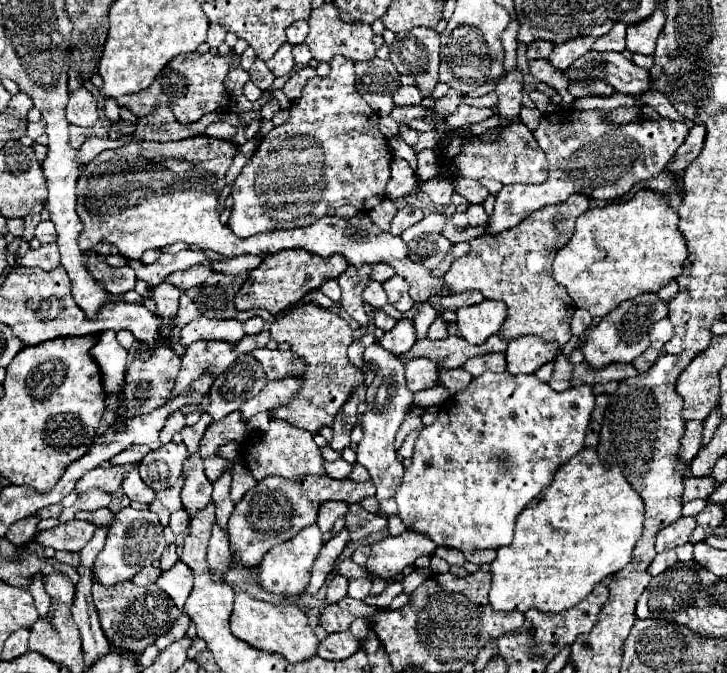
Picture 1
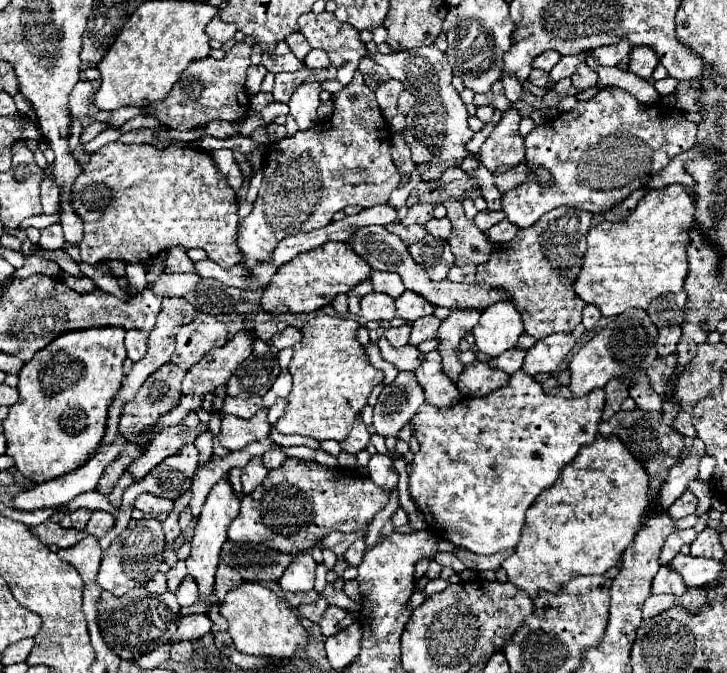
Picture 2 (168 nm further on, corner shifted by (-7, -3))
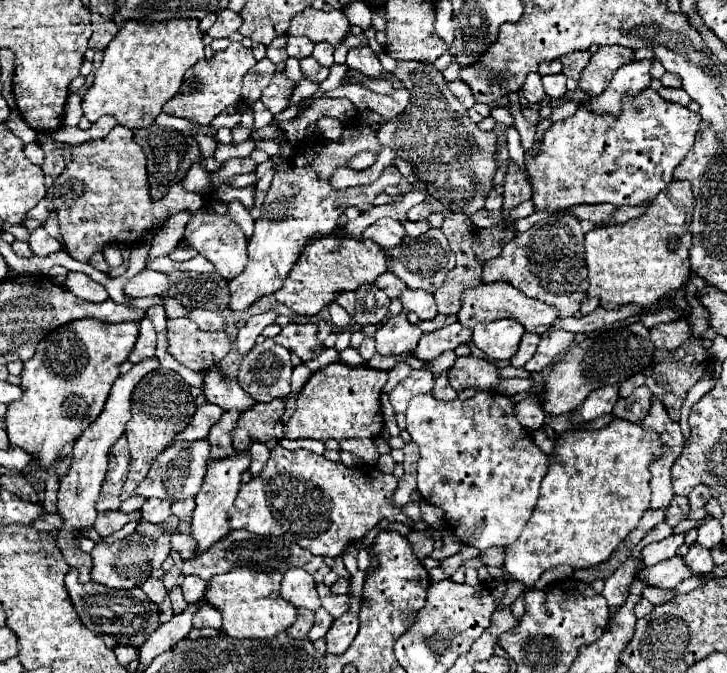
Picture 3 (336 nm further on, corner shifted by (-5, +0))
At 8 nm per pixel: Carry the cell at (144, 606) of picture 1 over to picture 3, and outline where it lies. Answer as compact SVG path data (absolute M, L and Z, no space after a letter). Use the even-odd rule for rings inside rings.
M69 568L67 576L65 576L65 588L75 606L75 612L79 614L81 622L95 636L99 636L109 648L115 648L117 644L129 644L129 646L139 648L143 644L143 638L151 636L151 632L157 630L159 608L157 608L157 604L151 604L151 600L147 600L147 596L143 594L141 588L115 590L115 588L97 584L93 580L81 584L77 578L79 578L79 570Z

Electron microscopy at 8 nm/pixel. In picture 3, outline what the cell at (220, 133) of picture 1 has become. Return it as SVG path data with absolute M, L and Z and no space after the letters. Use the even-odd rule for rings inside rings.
M303 79L301 81L301 86L297 88L297 96L293 98L293 104L295 102L299 102L301 98L309 98L311 94L315 94L319 90L319 82L313 82L313 80L310 79Z

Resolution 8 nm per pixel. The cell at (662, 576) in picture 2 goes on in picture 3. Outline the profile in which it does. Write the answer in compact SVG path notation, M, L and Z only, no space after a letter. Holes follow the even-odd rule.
M643 588L643 598L647 598L653 606L659 606L659 604L665 604L669 600L673 600L675 592L667 592L663 588Z

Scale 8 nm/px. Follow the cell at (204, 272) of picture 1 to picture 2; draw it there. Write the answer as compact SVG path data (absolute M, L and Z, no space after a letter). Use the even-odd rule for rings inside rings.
M179 273L179 275L163 275L153 283L153 291L159 297L185 297L185 293L193 291L201 281L195 273Z

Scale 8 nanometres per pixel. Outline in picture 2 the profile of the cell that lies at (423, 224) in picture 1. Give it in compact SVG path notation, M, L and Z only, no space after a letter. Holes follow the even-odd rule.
M387 225L385 227L387 231L393 231L395 235L399 235L407 245L413 245L415 241L419 241L419 239L423 239L425 235L427 235L427 229L423 227L423 225L409 225L409 227L405 227L405 225Z

